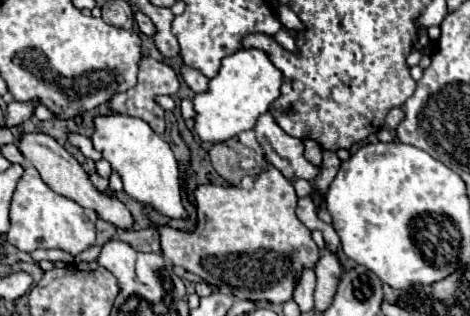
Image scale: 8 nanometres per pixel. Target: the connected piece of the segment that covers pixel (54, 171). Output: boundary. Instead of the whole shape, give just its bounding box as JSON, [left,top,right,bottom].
[18,134,132,228]

